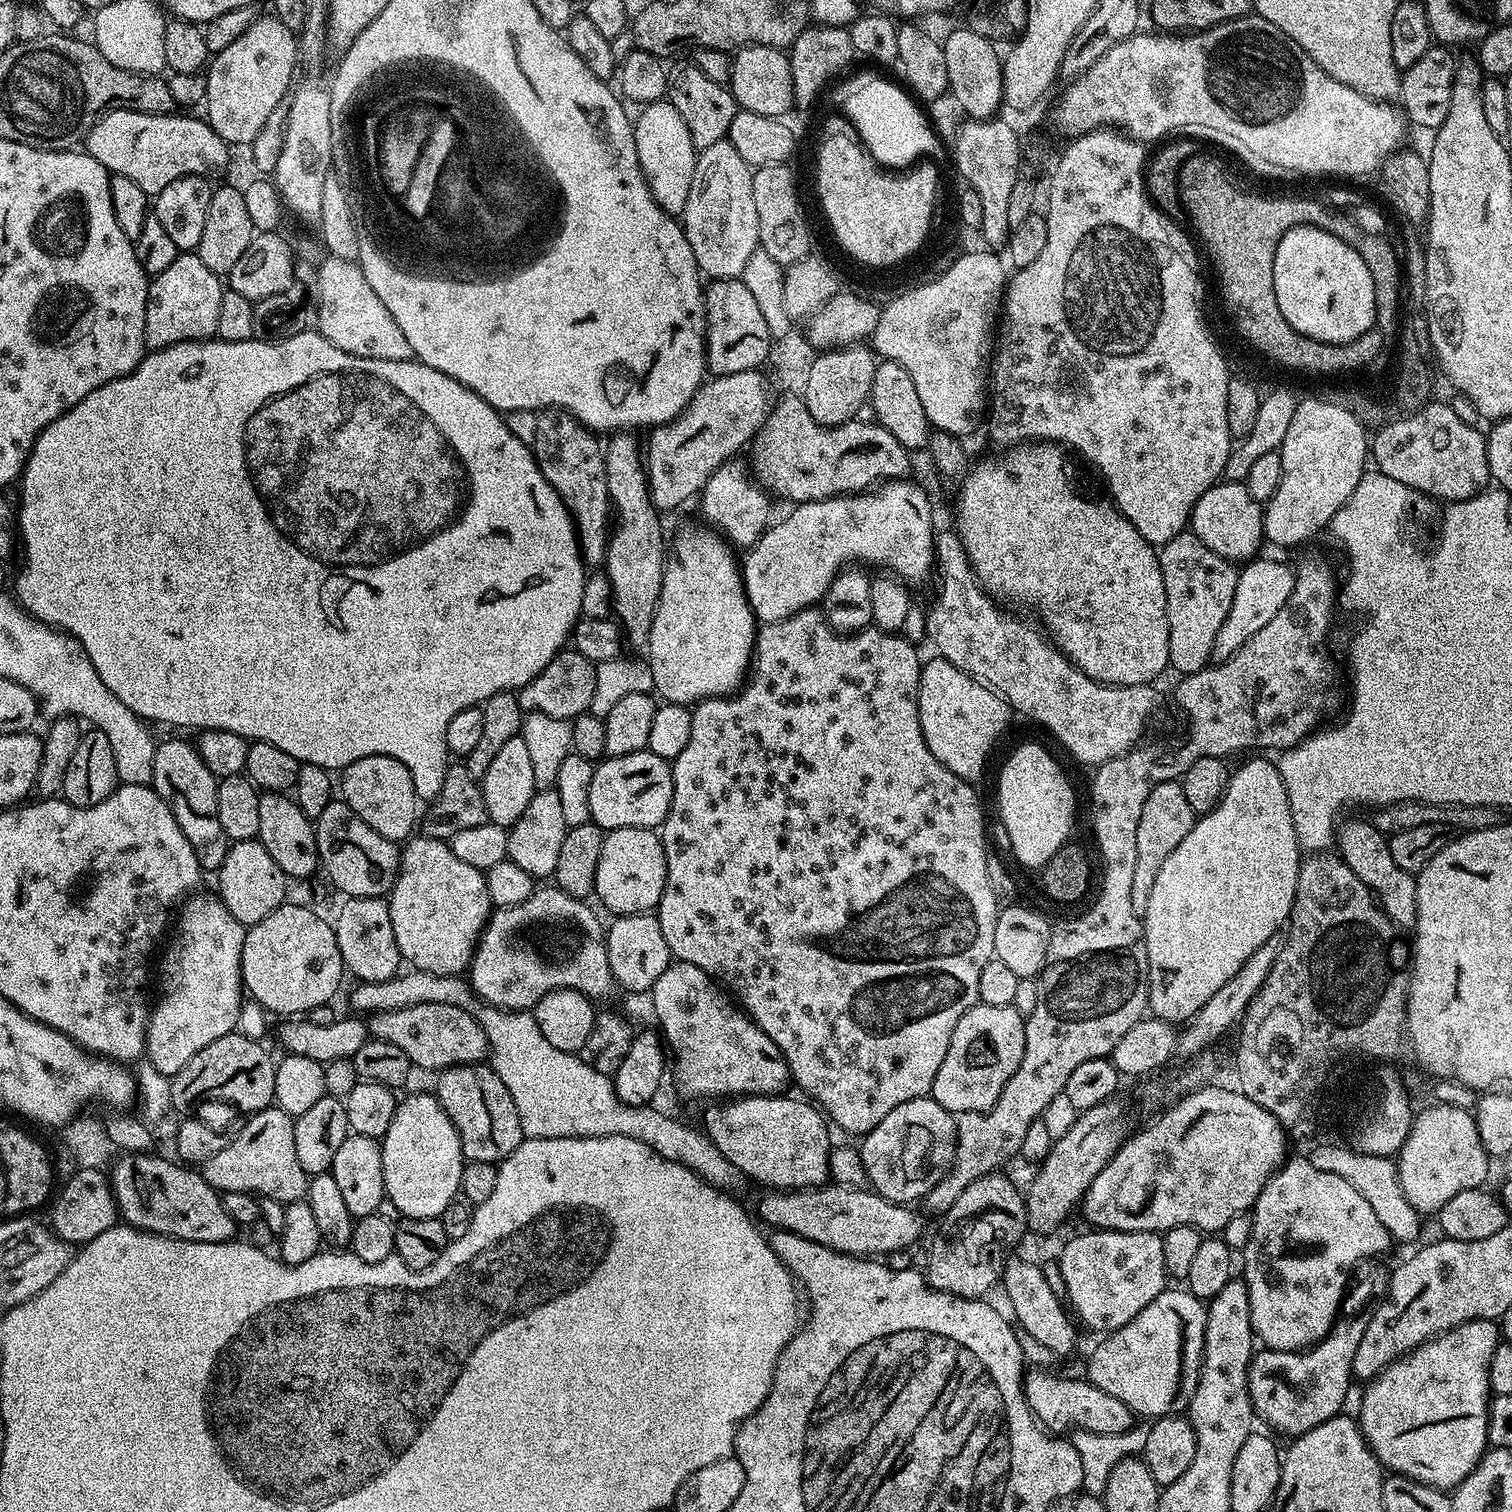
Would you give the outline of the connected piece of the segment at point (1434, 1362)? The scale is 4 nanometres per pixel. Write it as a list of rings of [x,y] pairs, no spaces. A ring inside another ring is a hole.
[[[1471,1320],[1418,1345],[1367,1381],[1361,1398],[1358,1423],[1372,1452],[1389,1473],[1409,1476],[1432,1488],[1455,1489],[1478,1466],[1488,1443],[1490,1389],[1488,1371],[1494,1350],[1502,1342],[1502,1332],[1495,1320]]]

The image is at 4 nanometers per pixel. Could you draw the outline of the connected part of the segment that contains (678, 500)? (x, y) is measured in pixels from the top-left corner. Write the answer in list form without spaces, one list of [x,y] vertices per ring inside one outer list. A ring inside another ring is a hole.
[[[751,368],[738,374],[712,376],[705,379],[699,390],[690,398],[688,405],[668,424],[655,425],[647,433],[648,444],[643,449],[644,472],[648,476],[648,489],[654,506],[661,513],[667,514],[671,508],[680,508],[688,499],[699,497],[706,482],[728,460],[737,455],[740,447],[751,445],[756,439],[766,418],[772,413],[774,395],[772,384],[763,376],[763,371]]]

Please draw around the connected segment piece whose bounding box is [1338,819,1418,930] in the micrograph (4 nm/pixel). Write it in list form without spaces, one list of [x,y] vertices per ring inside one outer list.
[[[1345,819],[1338,828],[1338,855],[1340,859],[1362,878],[1362,882],[1372,891],[1377,904],[1392,919],[1397,929],[1415,929],[1416,915],[1418,914],[1418,890],[1416,889],[1416,876],[1402,870],[1398,862],[1394,862],[1394,854],[1390,854],[1389,837],[1379,832],[1367,819]]]

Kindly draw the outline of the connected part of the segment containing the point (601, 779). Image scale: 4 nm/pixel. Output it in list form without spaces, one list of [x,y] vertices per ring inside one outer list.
[[[650,751],[635,752],[625,756],[608,756],[594,767],[594,778],[590,778],[590,814],[591,823],[605,830],[614,828],[650,828],[659,829],[670,810],[674,798],[672,766],[669,761],[658,758]]]

